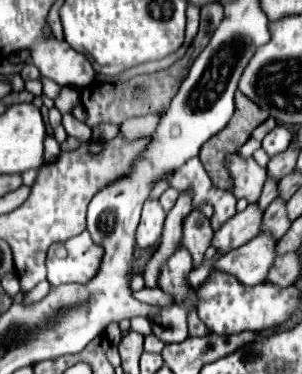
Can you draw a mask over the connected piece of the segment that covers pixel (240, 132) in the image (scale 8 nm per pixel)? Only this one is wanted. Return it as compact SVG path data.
M236 93L234 117L230 119L226 129L222 129L222 133L210 137L210 141L206 141L206 145L202 145L200 149L202 165L206 167L206 171L212 171L212 183L218 189L232 191L230 173L226 171L226 157L236 153L250 139L250 133L268 117L270 115L254 105L254 101L250 101L244 93Z

